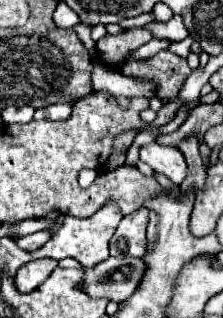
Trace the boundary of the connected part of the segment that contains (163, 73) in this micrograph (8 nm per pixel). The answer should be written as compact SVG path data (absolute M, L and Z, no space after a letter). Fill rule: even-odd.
M161 50L147 60L127 62L121 72L125 76L141 76L153 80L157 84L157 96L163 100L177 96L183 80L191 74L191 68L187 66L185 58Z

